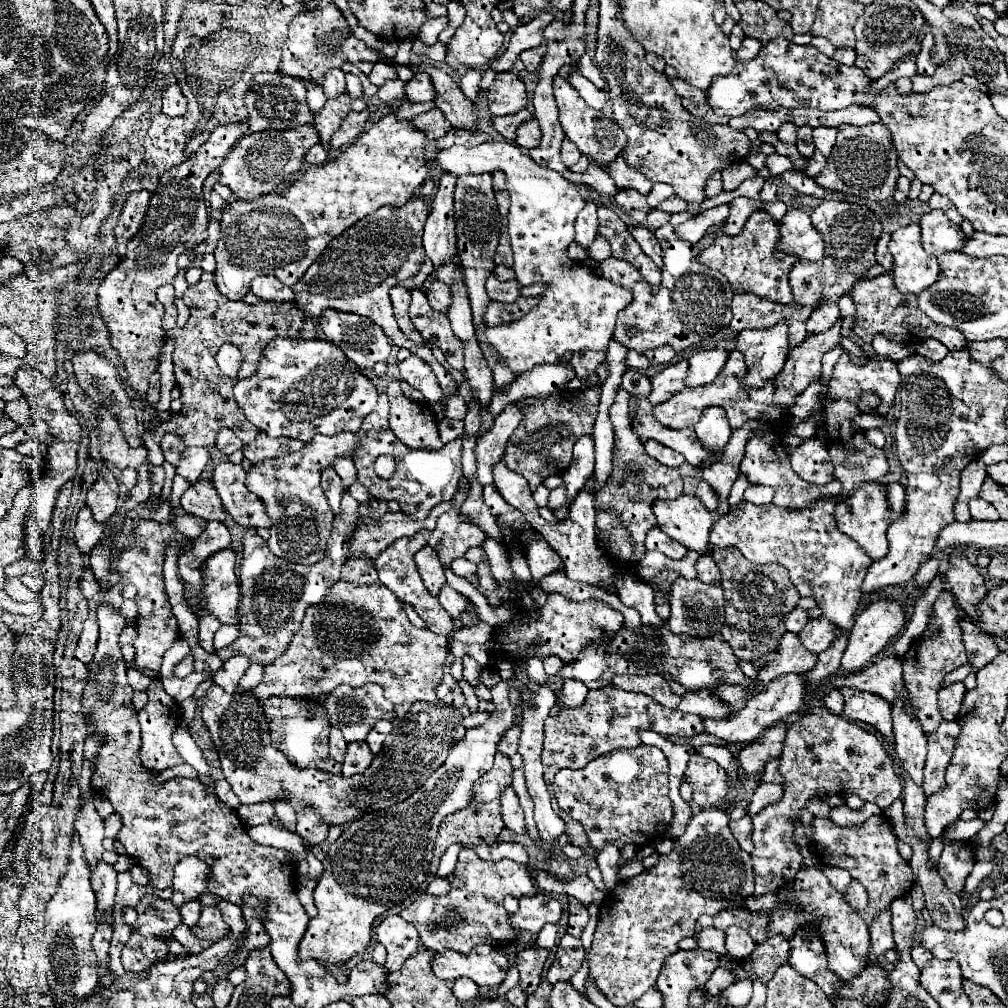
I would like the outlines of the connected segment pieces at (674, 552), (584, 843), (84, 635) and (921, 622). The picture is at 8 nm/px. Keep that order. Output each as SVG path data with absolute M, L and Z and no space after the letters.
M658 527L648 531L644 545L646 545L646 551L660 551L670 559L682 559L688 553L684 545L680 545L672 537L664 535L664 531L660 531Z
M564 821L564 823L566 823L566 835L568 835L570 843L576 845L576 847L580 847L580 849L588 847L588 835L582 829L582 825L576 823L576 821Z
M96 619L84 621L82 633L80 633L80 639L78 639L78 647L76 647L76 659L82 661L84 665L92 663L92 657L94 657L94 651L96 651L96 635L98 635Z
M936 575L936 579L930 583L930 587L924 591L924 595L916 601L916 605L914 605L914 615L912 615L912 619L910 619L910 623L908 623L908 629L904 629L904 633L902 633L902 637L894 643L894 655L896 657L902 657L906 651L908 651L908 647L922 635L922 631L926 629L926 625L928 625L928 609L930 609L930 605L936 601L936 597L942 593L942 587L944 587L944 583L942 583L942 575Z

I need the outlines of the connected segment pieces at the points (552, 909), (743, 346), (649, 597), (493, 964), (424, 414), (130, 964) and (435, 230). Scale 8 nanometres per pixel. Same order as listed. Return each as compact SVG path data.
M544 893L520 897L518 901L520 901L520 909L514 915L510 915L508 923L512 929L528 931L534 937L546 923L558 923L562 915L562 905Z
M778 323L770 331L740 331L736 349L744 355L748 373L742 387L760 389L772 381L784 367L788 353L788 325Z
M632 573L616 577L616 595L620 597L624 605L638 609L644 625L662 623L662 619L656 613L656 605L654 605L654 589L648 583L640 581L640 577Z
M490 945L474 947L468 955L456 951L442 951L432 957L432 973L438 979L456 981L458 977L470 977L476 985L496 987L504 981L508 961L502 951Z
M390 381L386 395L390 399L390 429L412 449L440 449L438 421L428 403L408 401L402 395L400 381Z
M144 895L136 911L138 911L138 925L132 929L130 941L122 949L122 965L126 971L140 973L152 967L152 963L158 963L160 959L168 959L168 945L160 939L160 933L174 931L180 925L180 913L176 907L172 907L172 901L158 899L156 895Z
M442 173L438 181L438 189L432 195L430 213L424 225L424 249L430 261L434 263L434 269L440 267L440 263L446 263L456 257L456 231L454 231L454 185L456 185L454 173Z

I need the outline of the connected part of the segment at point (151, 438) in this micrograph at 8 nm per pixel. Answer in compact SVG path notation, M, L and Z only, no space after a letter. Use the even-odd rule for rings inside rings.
M212 361L212 371L182 371L182 415L172 417L168 423L160 423L156 431L145 432L141 439L148 450L147 461L154 466L161 466L164 458L161 450L161 439L166 433L174 433L182 439L184 445L212 445L216 439L216 431L230 429L236 433L242 443L250 443L258 435L258 427L252 427L248 419L244 419L244 413L236 409L236 401L232 399L232 387L236 383L236 377L220 375L218 365Z

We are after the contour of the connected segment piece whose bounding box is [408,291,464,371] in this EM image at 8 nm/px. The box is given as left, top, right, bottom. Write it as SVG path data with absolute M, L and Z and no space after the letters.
M422 291L410 293L410 319L416 327L416 331L428 341L430 345L436 345L442 349L446 363L452 369L462 371L464 369L464 349L460 347L460 341L452 335L452 329L448 327L448 317L428 305L428 299Z

